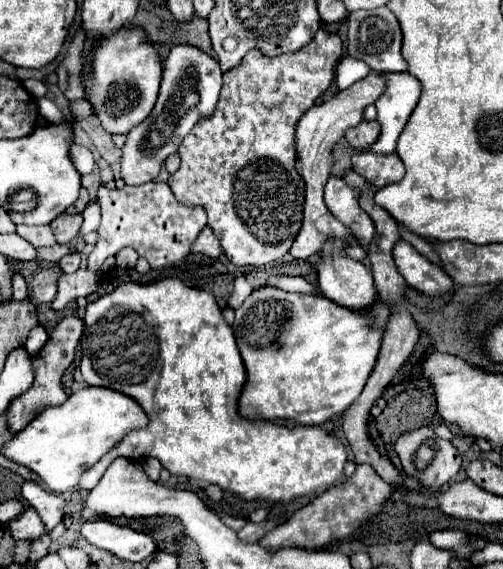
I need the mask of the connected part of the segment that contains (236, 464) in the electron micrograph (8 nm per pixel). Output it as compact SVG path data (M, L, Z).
M165 278L147 286L129 282L89 304L83 322L81 374L85 382L89 386L103 384L135 398L149 416L149 426L145 430L129 432L101 462L81 476L79 486L83 490L91 490L103 476L105 468L119 456L131 460L155 456L171 474L217 484L223 492L231 490L243 500L289 504L297 498L325 492L345 480L343 468L347 462L347 450L343 442L333 438L325 428L285 428L267 420L249 420L241 416L239 396L247 382L247 370L237 350L231 326L223 320L221 310L209 292L189 288L177 278Z

